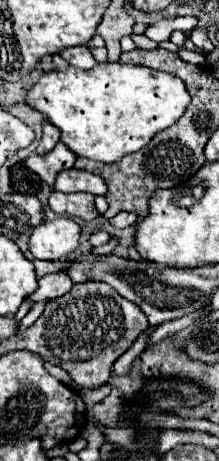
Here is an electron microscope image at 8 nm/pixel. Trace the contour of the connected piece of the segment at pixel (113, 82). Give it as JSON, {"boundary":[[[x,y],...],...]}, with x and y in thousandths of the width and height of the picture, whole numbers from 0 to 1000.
{"boundary":[[[553,132],[443,137],[406,154],[306,145],[297,154],[196,158],[169,184],[151,184],[151,193],[123,202],[123,223],[196,245],[196,254],[224,258],[251,275],[269,275],[279,306],[342,336],[470,354],[525,354],[562,336],[662,319],[708,289],[781,275],[845,245],[863,219],[872,206],[845,193],[845,180],[781,158],[680,150],[662,141],[571,141]]]}

